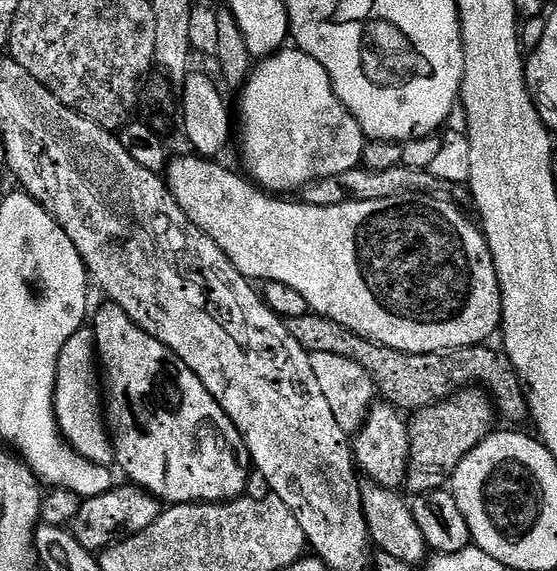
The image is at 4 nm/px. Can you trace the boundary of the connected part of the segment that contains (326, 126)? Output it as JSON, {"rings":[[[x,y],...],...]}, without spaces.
{"rings":[[[286,47],[273,53],[270,57],[259,60],[253,66],[245,84],[241,86],[240,92],[242,92],[242,161],[246,164],[247,171],[245,170],[245,172],[248,174],[249,180],[255,186],[274,195],[290,195],[293,194],[290,193],[293,189],[298,191],[313,181],[323,180],[325,177],[341,176],[342,173],[348,172],[350,169],[357,169],[363,164],[362,152],[365,151],[366,145],[368,146],[368,141],[362,128],[334,94],[334,88],[328,79],[328,71],[324,71],[324,67],[320,67],[320,63],[316,63],[316,59],[312,59],[312,55],[308,55],[304,50],[297,47]]]}

